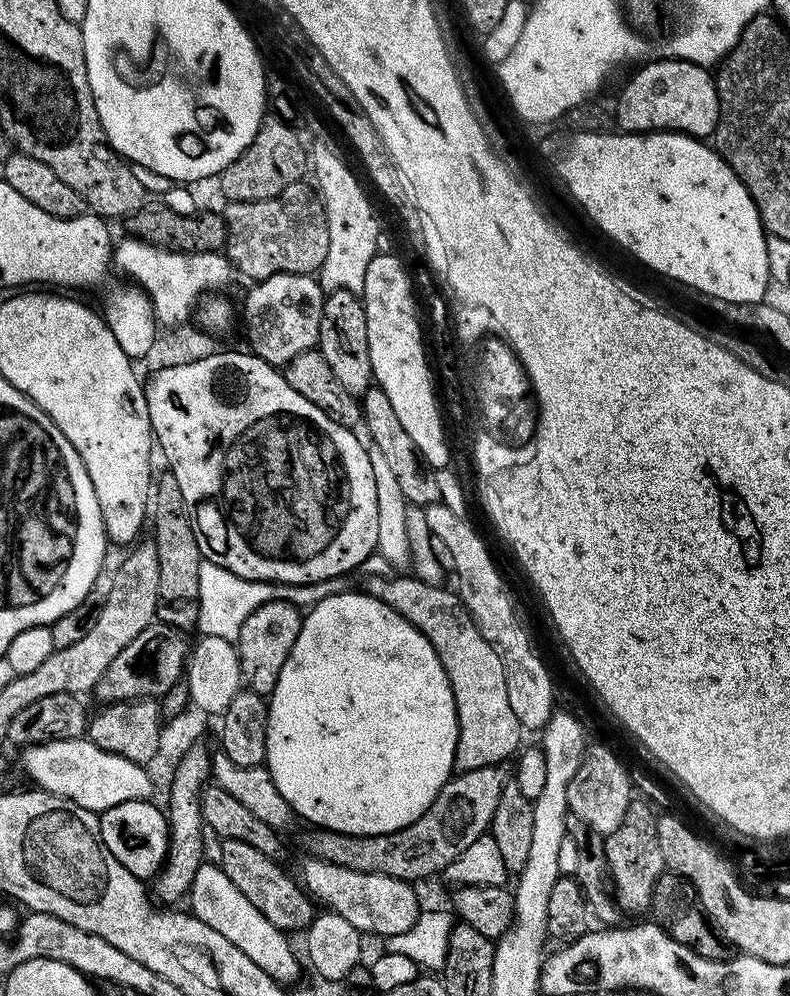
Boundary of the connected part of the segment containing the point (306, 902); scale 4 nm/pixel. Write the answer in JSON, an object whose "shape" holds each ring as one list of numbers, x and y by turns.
{"shape":[[225,840,219,846,218,863,221,870,226,878,230,878,230,882,234,882,234,886,238,886,238,890,242,890,242,894,246,894,246,902,250,902,250,906,257,908,285,934,293,934,299,928,300,931,307,929,314,915,313,901,295,879,292,881,280,869,281,865,277,861,266,858,266,854,262,854,262,850,254,850,254,846,246,846,246,842]]}

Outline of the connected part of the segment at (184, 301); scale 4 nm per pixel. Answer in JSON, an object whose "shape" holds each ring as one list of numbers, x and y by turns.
{"shape":[[127,238,115,245,114,248,114,264,120,267,126,275,129,276,133,285,143,288,148,299,152,301,153,314,157,321,164,326,183,325,188,315,193,315,194,309,199,305,205,294,215,293,228,280,228,272,230,273,230,265,227,255,220,252,171,252,165,248,155,248,153,244,148,244,144,240,135,238]]}

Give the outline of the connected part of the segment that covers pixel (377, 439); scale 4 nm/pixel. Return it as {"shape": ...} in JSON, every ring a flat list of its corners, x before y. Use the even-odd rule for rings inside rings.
{"shape":[[379,386,367,388,362,397,362,420,368,425,370,438,390,466,392,473,398,477,398,486,402,486,402,494,409,505,427,506,440,500,438,484,429,465,425,464,414,446,414,438,402,430,402,422,398,422,398,414,394,414,394,406,390,406,390,398]]}

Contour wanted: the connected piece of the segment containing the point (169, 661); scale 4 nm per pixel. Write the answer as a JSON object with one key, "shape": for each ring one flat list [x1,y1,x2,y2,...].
{"shape":[[153,622,106,666,106,674,98,678,94,696,100,699,101,705,122,704,130,700,145,698,163,698,181,683,186,672,186,657,190,644,183,640,181,633,168,624]]}

